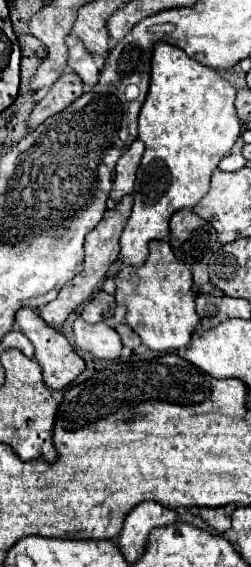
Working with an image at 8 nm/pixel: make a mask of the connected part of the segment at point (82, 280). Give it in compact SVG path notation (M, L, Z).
M125 196L113 210L107 210L105 216L101 218L101 222L97 224L97 228L93 228L93 232L89 232L85 236L85 270L81 274L77 274L73 280L69 280L69 284L65 284L65 288L61 288L59 296L45 304L43 308L39 308L41 318L49 324L49 326L61 326L67 316L85 300L89 300L93 296L93 292L101 286L101 282L107 278L107 270L109 266L117 260L119 254L119 236L123 232L123 226L131 214L131 204L133 204L133 196Z

